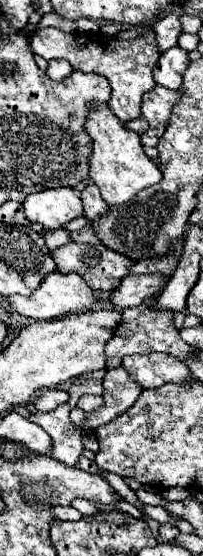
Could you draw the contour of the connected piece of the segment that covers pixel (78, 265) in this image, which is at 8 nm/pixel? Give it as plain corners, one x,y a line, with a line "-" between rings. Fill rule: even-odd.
68,242
52,250
52,258
58,266
58,272
76,272
94,290
114,290
120,280
130,274
134,264
128,256
122,256
104,244
92,246

